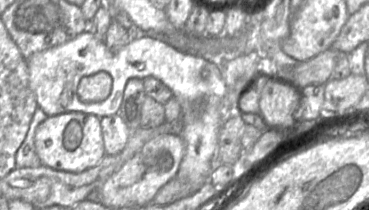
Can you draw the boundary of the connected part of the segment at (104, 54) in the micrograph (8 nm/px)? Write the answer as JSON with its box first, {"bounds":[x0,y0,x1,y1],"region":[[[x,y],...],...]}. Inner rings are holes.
{"bounds":[26,31,227,181],"region":[[[84,31],[59,46],[34,53],[26,62],[29,86],[35,94],[38,107],[48,116],[82,112],[101,119],[115,115],[121,106],[126,83],[130,79],[143,80],[148,76],[157,78],[172,91],[182,111],[181,137],[185,144],[185,153],[176,177],[179,180],[209,181],[209,175],[216,165],[216,149],[222,126],[220,105],[227,92],[220,65],[205,61],[203,57],[181,52],[148,36],[140,36],[117,52],[112,52],[104,40],[98,39],[90,31]],[[98,72],[108,73],[112,78],[109,96],[98,103],[82,101],[77,94],[80,80]]]}

